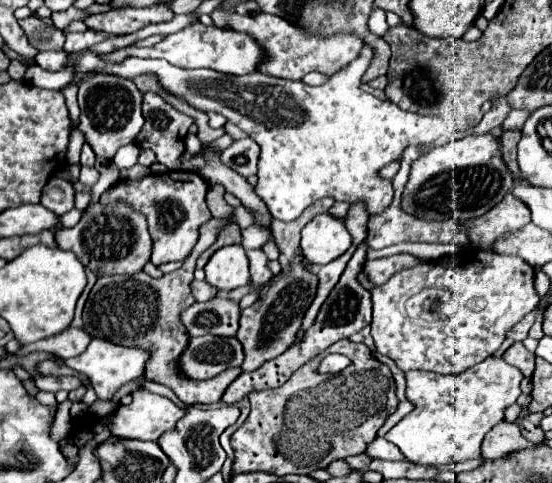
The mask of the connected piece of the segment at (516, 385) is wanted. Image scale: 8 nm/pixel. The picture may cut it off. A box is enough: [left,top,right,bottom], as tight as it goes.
[386,356,522,466]

